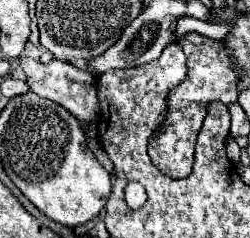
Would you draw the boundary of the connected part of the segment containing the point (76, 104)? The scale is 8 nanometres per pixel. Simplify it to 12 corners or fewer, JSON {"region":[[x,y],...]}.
{"region":[[21,56],[29,88],[81,122],[99,120],[97,80]]}

